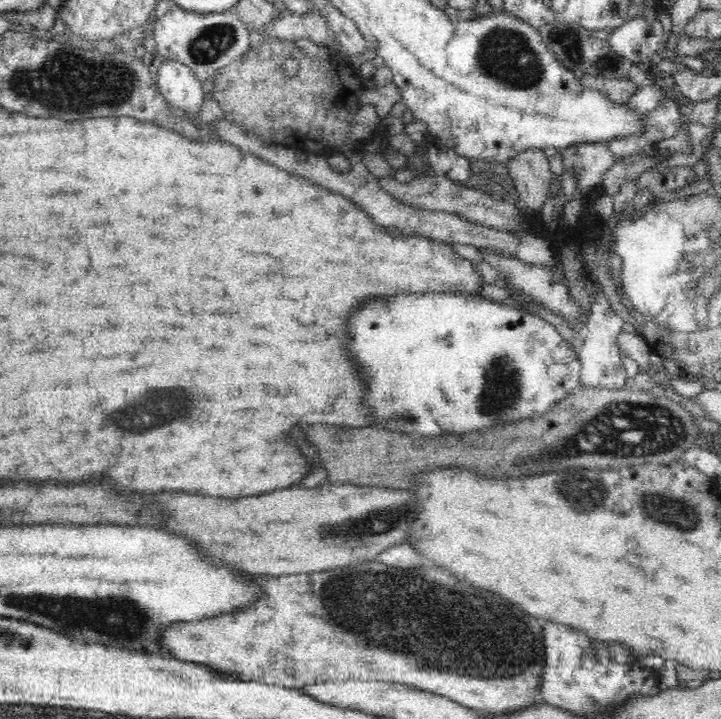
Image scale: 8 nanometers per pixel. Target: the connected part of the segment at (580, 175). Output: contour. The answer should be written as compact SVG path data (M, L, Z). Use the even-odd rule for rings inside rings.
M582 143L562 150L564 169L571 170L577 176L577 182L583 195L588 198L592 189L601 182L602 175L611 170L617 157L610 143Z

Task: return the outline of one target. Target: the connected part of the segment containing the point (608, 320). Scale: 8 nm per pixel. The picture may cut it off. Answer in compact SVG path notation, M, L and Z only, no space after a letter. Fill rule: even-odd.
M602 290L596 298L591 298L592 311L587 324L587 337L579 350L581 378L579 381L590 385L604 385L621 389L628 382L628 372L624 366L624 353L619 345L620 328L623 322L615 315Z

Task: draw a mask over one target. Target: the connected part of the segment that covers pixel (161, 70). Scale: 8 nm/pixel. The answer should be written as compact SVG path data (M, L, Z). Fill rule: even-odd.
M159 58L159 60L162 60L162 64L157 70L157 85L162 94L173 108L183 109L195 116L197 108L205 98L205 94L202 91L203 80L196 76L196 73L188 63L184 63L180 59Z

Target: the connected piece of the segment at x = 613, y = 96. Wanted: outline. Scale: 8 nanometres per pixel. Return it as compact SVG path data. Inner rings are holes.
M585 76L582 80L588 87L600 91L610 100L626 104L630 104L630 100L640 92L640 88L644 88L644 84L636 84L629 77L613 79Z

